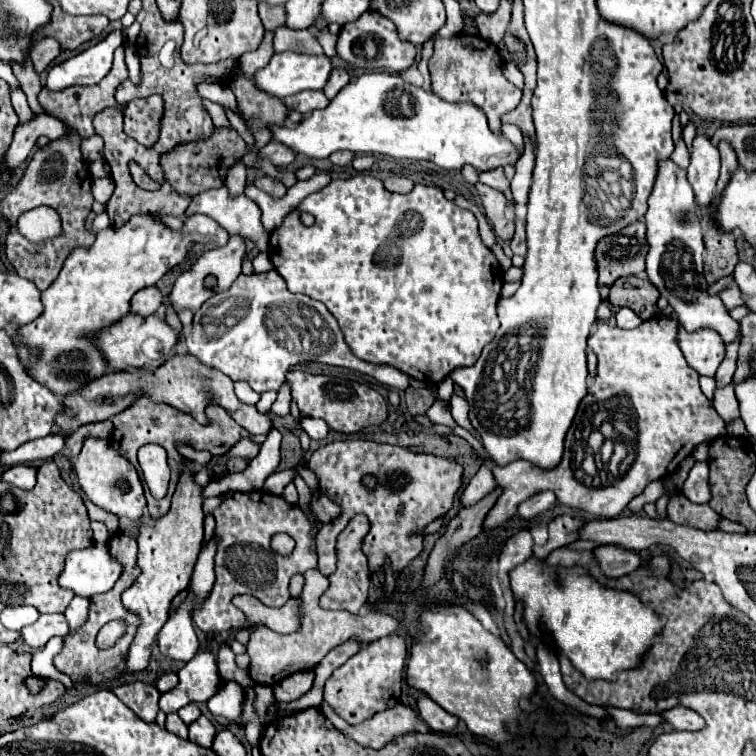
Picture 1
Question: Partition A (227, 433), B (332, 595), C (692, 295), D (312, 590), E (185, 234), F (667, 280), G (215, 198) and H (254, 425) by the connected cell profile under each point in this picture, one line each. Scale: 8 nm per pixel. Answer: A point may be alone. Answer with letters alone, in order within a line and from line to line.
A
B
C F
D
E
G
H

